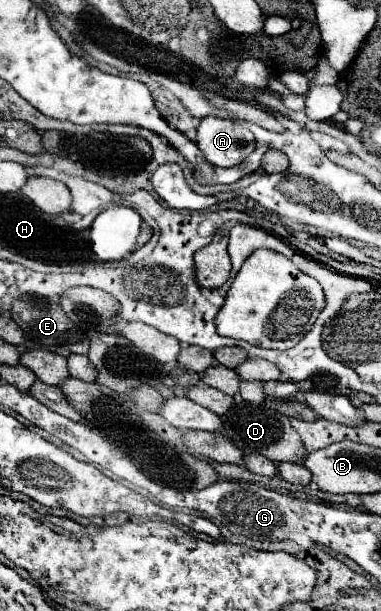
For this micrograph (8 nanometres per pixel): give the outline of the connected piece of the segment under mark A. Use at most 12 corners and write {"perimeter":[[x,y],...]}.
{"perimeter":[[204,117],[196,139],[216,167],[236,167],[256,147],[240,123]]}

